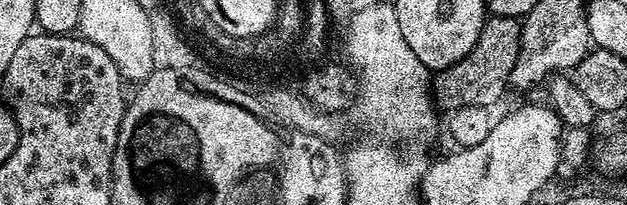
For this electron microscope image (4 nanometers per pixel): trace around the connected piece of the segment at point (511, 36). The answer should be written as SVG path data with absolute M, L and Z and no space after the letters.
M496 16L485 18L484 28L478 33L478 41L462 61L450 65L446 70L439 72L434 79L434 99L441 108L459 109L470 105L482 105L495 108L495 103L504 95L504 90L509 90L514 73L514 61L518 61L518 49L520 48L520 24L519 18L510 16Z

